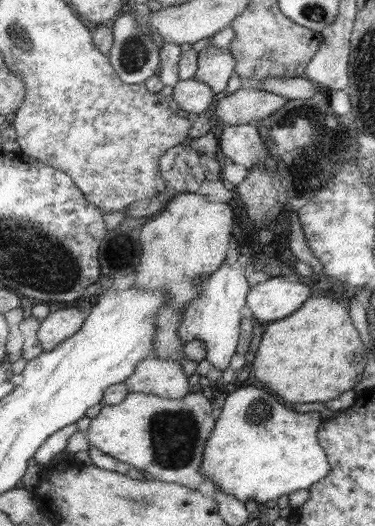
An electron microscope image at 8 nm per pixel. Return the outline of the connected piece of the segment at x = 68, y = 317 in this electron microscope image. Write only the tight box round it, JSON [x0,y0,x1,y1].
[38,308,84,352]

